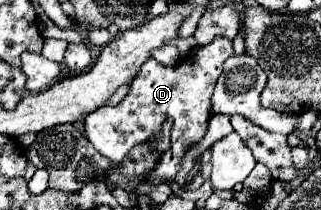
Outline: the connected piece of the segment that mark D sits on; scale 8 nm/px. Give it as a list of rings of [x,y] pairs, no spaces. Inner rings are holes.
[[[215,38],[215,42],[199,46],[195,52],[191,52],[189,58],[183,58],[177,66],[161,66],[159,62],[149,58],[141,66],[137,78],[133,80],[129,96],[119,106],[115,108],[103,106],[91,112],[87,120],[83,120],[89,142],[113,164],[123,162],[131,146],[137,146],[139,142],[149,142],[151,136],[159,136],[163,120],[171,118],[173,120],[171,148],[161,154],[155,172],[149,174],[147,182],[149,184],[173,182],[183,154],[207,132],[207,122],[211,118],[213,88],[221,74],[221,66],[229,56],[233,56],[233,46],[229,44],[229,40]]]

